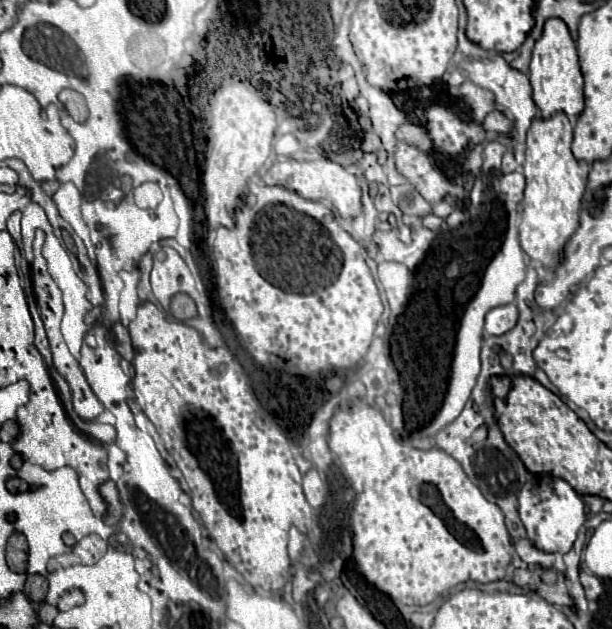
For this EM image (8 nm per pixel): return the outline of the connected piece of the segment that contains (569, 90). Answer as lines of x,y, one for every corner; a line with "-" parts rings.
549,19
545,23
543,37
535,43
533,59
529,67
529,81
533,89
533,101
541,109
541,115
547,119
557,111
567,113
569,117
581,115
581,107
585,107
583,99
583,77
577,63
577,49
569,35
567,25
561,19

